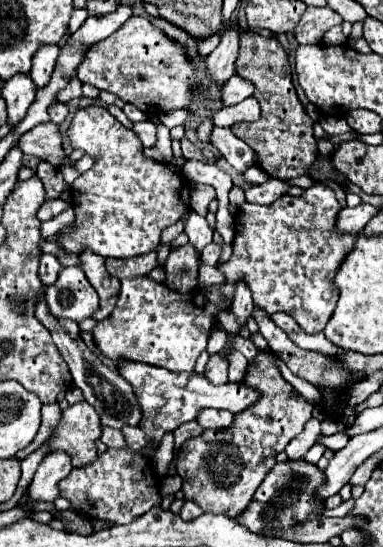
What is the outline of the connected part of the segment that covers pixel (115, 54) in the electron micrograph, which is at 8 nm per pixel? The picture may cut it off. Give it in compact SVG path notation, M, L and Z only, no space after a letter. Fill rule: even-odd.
M142 16L128 18L120 30L94 44L78 66L78 78L98 90L120 96L124 102L132 102L142 112L174 112L190 108L190 104L198 104L204 98L204 90L196 86L196 70L188 48Z

